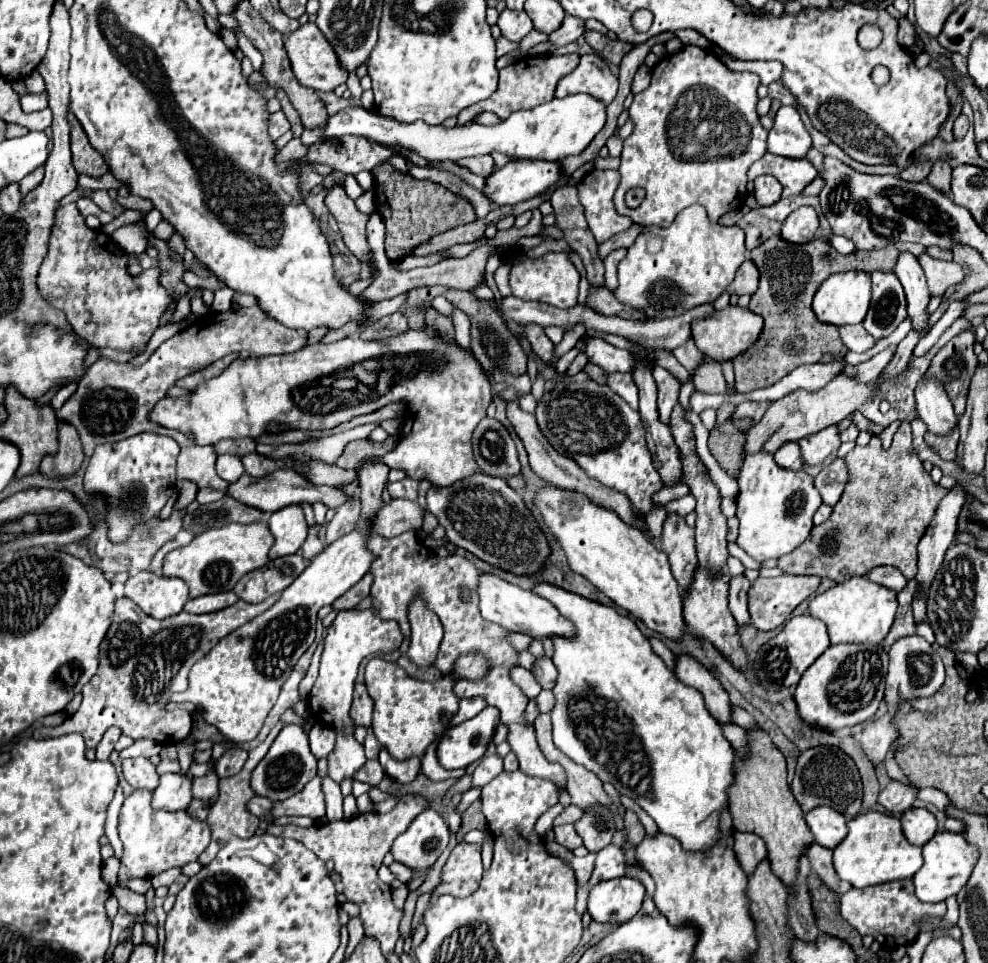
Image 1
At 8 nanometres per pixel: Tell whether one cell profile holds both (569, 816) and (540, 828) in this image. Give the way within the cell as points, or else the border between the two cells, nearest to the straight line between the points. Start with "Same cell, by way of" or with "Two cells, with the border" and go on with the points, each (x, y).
Two cells, with the border (554, 827), (554, 820), (556, 819), (556, 816), (559, 816), (565, 809)

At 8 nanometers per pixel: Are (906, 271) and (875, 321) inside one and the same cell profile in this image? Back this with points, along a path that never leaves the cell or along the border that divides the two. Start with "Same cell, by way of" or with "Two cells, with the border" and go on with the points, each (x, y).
Two cells, with the border (893, 272), (898, 277), (898, 280), (900, 280), (900, 282), (902, 283), (903, 291), (905, 292), (907, 300), (908, 316)

